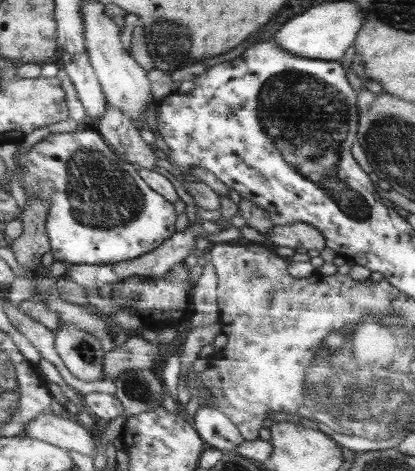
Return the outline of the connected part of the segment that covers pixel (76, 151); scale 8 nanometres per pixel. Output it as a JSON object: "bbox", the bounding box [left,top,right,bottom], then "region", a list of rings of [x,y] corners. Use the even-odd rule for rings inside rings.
{"bbox":[16,127,175,264],"region":[[[87,127],[84,131],[53,133],[39,141],[36,145],[31,147],[27,153],[23,152],[20,148],[16,154],[16,164],[18,168],[22,169],[23,178],[22,186],[30,198],[39,198],[43,202],[49,204],[49,218],[48,230],[52,240],[52,254],[56,260],[61,260],[63,263],[71,264],[113,264],[121,261],[131,260],[131,258],[138,258],[142,255],[147,255],[154,248],[161,246],[161,242],[165,242],[173,232],[175,232],[175,214],[173,214],[173,202],[169,201],[161,193],[155,192],[152,187],[143,182],[139,178],[139,174],[135,172],[133,163],[123,162],[123,158],[118,155],[106,140],[99,134],[99,131],[94,127]]]}

